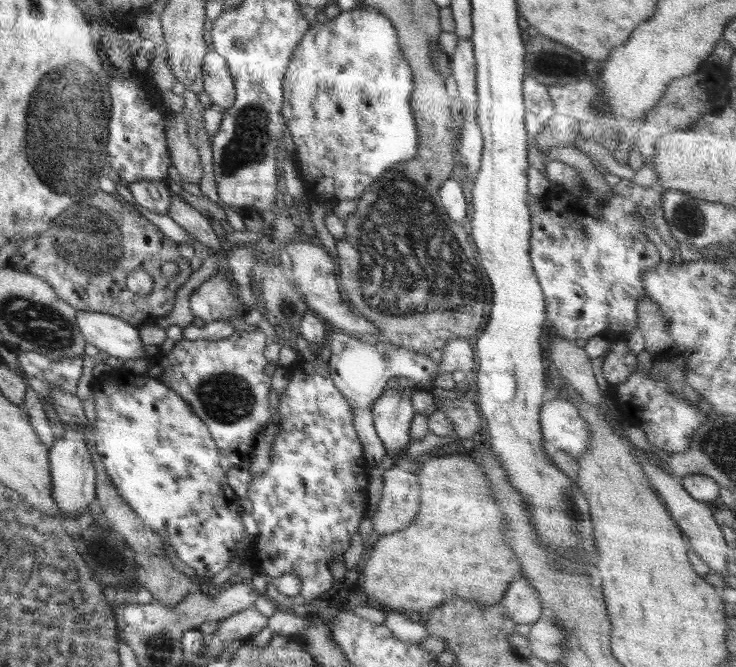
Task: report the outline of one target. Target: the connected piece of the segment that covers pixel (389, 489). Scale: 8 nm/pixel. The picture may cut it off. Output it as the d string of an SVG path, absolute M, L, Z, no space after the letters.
M396 463L383 473L382 497L372 524L380 537L404 530L418 514L420 486L405 464Z

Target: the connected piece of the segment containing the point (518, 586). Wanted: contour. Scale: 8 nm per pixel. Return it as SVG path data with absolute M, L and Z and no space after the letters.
M520 574L508 586L499 604L506 608L508 616L516 624L532 624L540 618L542 603L537 593Z

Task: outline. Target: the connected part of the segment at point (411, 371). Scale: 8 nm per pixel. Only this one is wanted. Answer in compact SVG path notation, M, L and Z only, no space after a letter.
M324 322L326 330L326 343L330 346L331 356L329 360L329 374L336 385L336 388L348 398L350 410L354 414L354 428L358 434L358 438L363 446L364 460L368 463L369 470L375 465L382 462L382 459L387 454L384 443L380 440L376 429L374 428L372 405L377 397L380 397L383 391L388 388L389 384L395 381L398 376L405 376L414 383L422 386L431 386L430 379L438 367L438 362L432 360L428 355L420 354L418 351L410 350L408 348L396 347L390 342L381 341L379 344L374 342L364 342L353 334L346 333L341 329L334 327L332 324Z

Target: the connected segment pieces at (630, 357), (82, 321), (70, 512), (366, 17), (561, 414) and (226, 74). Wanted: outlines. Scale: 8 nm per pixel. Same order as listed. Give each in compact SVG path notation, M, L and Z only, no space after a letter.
M616 339L610 343L610 352L604 356L602 370L609 386L626 382L636 370L636 354L628 350L626 339Z
M77 310L76 323L84 340L109 356L124 360L148 359L139 329L111 314Z
M70 427L65 429L64 435L54 440L52 449L48 454L49 458L49 472L52 479L52 497L56 501L56 505L60 507L60 511L64 516L68 515L69 518L76 517L91 506L96 498L96 471L92 462L92 454L88 451L88 442L86 442L86 435L82 433L82 427Z
M355 7L347 11L342 11L333 19L324 19L318 25L310 26L308 32L304 34L298 46L292 54L290 63L287 64L283 79L283 106L282 116L292 135L296 145L294 165L298 178L302 181L304 195L308 196L308 203L312 202L332 202L334 204L340 200L354 200L360 198L362 194L372 185L375 180L381 178L394 165L400 162L412 160L418 154L418 131L416 122L412 115L411 101L414 91L412 80L412 70L398 43L398 35L394 25L384 13L378 11L376 7Z
M570 400L546 402L539 412L539 423L542 438L551 449L564 450L576 459L592 446L590 427Z
M215 51L208 52L203 59L203 88L214 105L222 112L230 109L235 102L235 85L229 67Z

